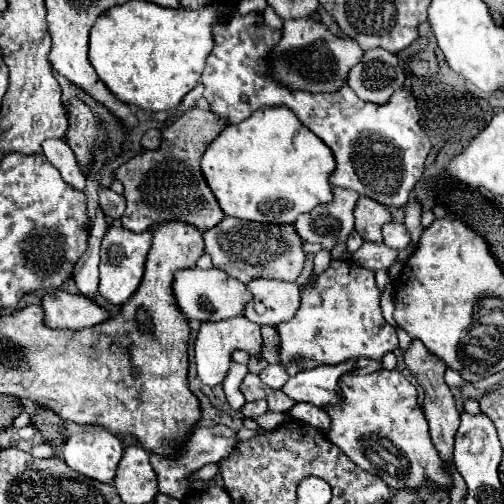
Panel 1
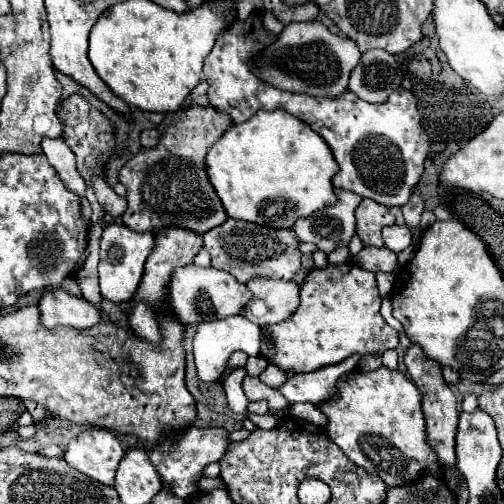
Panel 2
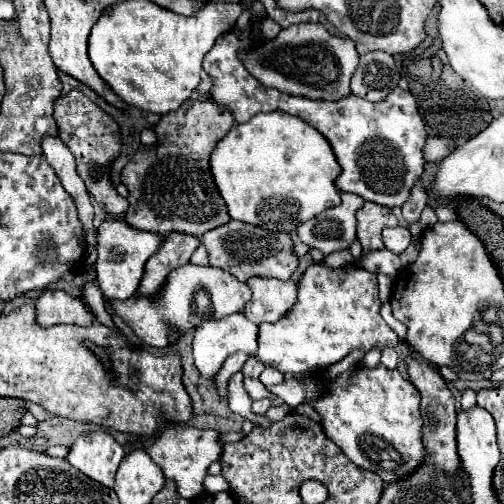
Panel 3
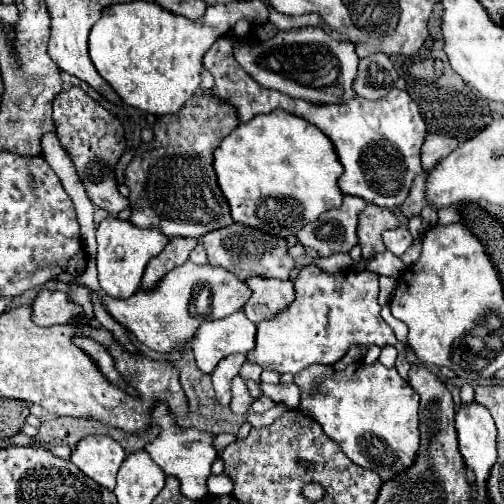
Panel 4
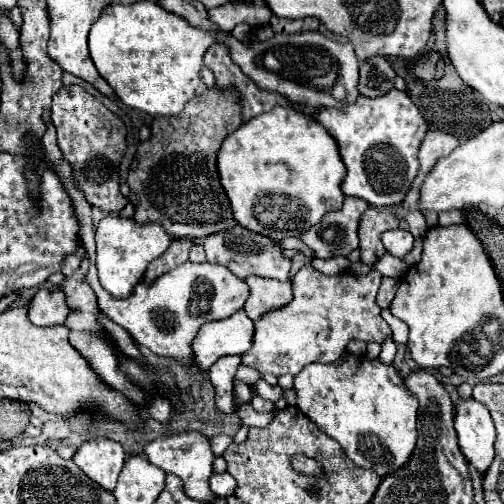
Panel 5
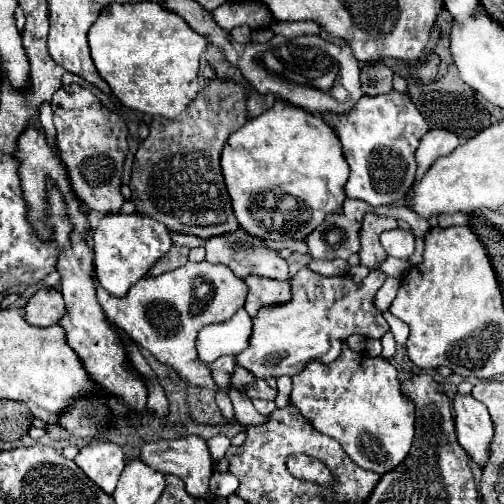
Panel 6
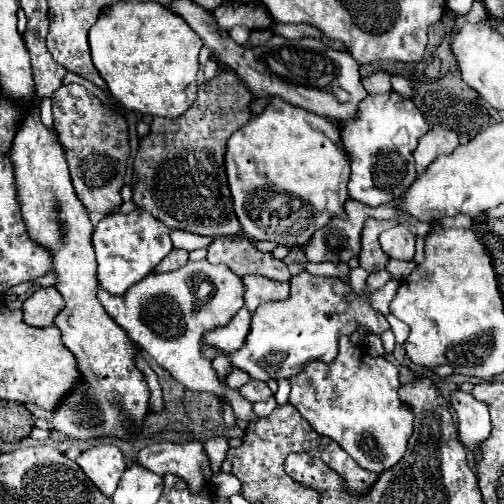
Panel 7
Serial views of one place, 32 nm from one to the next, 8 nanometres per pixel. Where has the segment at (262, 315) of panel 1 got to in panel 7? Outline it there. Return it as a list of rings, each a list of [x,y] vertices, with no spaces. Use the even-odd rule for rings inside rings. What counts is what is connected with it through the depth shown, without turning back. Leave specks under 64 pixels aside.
[[[248,274],[242,278],[242,284],[246,288],[244,292],[244,300],[246,306],[250,308],[250,312],[254,312],[254,308],[262,302],[270,302],[270,300],[284,300],[290,294],[290,284],[288,282],[276,282],[276,280],[268,280],[264,276],[258,274]]]

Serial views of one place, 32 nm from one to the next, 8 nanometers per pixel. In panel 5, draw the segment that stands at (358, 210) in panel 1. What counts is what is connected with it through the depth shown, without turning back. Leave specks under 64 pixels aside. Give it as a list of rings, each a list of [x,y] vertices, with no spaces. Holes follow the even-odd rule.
[[[368,208],[364,212],[364,218],[360,220],[360,260],[366,266],[374,266],[384,254],[384,246],[380,242],[380,234],[386,230],[394,230],[398,226],[398,220],[390,212],[380,212],[376,208]]]

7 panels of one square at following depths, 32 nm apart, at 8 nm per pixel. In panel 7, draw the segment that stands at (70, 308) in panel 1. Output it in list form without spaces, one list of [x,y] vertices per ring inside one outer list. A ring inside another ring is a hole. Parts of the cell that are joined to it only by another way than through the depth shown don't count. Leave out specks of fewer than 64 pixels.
[[[38,288],[30,298],[24,300],[22,312],[28,326],[52,326],[56,312],[64,306],[62,296],[56,288]]]

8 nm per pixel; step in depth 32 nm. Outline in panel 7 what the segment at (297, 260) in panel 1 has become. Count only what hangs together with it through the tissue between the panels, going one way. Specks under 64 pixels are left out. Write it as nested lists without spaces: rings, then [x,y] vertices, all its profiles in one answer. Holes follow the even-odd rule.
[[[246,238],[244,240],[216,240],[208,246],[206,260],[210,264],[226,264],[234,274],[260,274],[270,280],[288,282],[292,274],[282,260],[276,260],[268,252],[258,252]]]

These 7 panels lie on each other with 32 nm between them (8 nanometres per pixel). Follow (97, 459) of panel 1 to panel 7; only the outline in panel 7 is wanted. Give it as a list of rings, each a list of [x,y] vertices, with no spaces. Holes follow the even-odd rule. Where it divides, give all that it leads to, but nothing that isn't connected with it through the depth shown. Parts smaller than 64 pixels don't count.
[[[98,444],[86,452],[82,452],[76,458],[78,466],[84,470],[84,474],[100,488],[104,496],[112,496],[122,472],[126,470],[122,452],[114,444]]]

